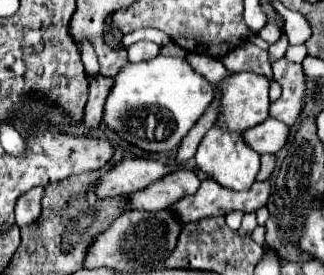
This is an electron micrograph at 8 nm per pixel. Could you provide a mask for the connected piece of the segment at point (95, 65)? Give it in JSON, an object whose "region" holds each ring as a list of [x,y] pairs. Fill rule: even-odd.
{"region":[[[88,40],[80,43],[81,59],[87,74],[98,74],[99,63],[93,46]]]}

